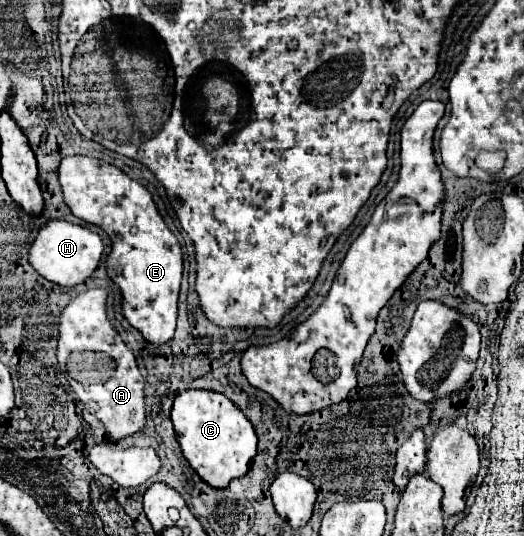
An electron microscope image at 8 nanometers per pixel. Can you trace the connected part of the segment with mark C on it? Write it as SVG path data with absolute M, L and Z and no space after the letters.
M191 389L175 397L171 421L177 441L189 465L211 487L223 489L231 479L243 477L257 451L257 437L251 421L221 393Z

